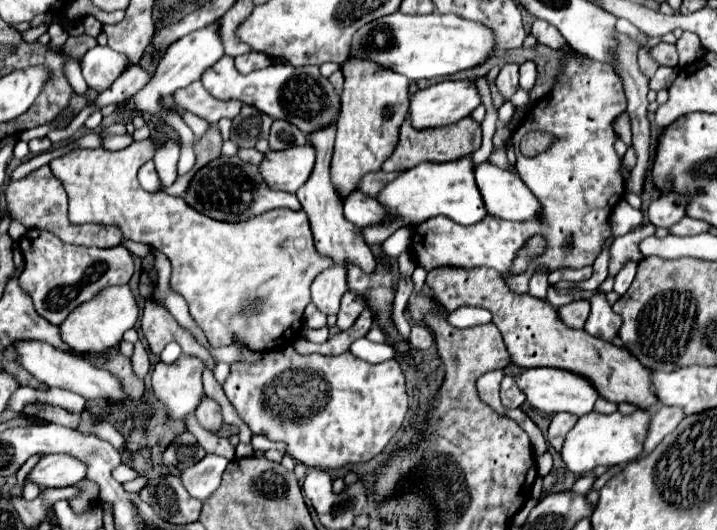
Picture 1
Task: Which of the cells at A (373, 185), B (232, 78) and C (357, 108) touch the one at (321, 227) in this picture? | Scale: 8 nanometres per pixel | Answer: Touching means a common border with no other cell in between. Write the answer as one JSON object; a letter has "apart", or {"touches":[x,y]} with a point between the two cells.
{"A":"apart","B":{"touches":[321,129]},"C":{"touches":[329,165]}}

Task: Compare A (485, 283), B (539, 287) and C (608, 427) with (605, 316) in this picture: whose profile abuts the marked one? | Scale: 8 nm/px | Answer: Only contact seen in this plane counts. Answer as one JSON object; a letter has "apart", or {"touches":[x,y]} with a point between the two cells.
{"A":{"touches":[595,335]},"B":"apart","C":"apart"}

